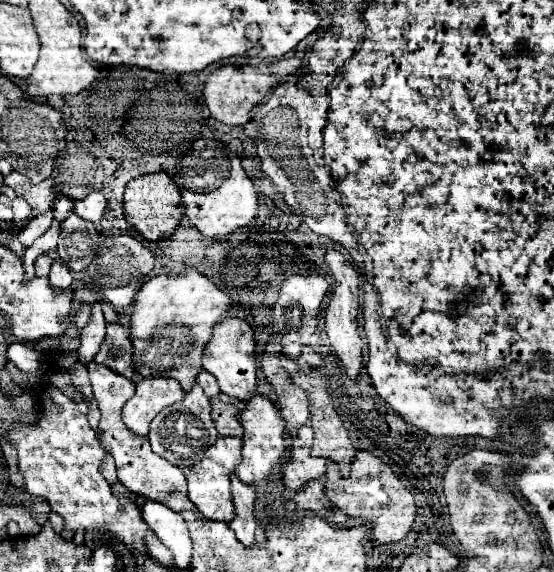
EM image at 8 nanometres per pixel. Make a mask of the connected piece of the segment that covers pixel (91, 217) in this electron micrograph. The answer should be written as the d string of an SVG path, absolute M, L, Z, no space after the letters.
M100 191L88 193L82 201L76 201L74 205L74 213L92 223L100 223L104 209L106 209L106 197Z

